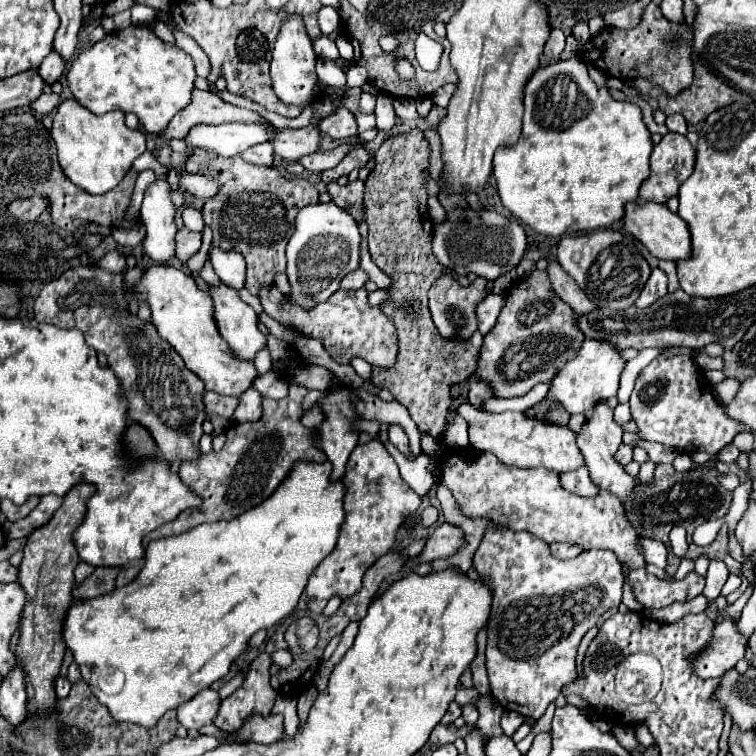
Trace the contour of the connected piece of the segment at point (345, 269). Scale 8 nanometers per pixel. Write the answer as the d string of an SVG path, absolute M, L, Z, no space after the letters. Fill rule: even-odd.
M319 203L303 207L297 213L295 235L287 243L287 277L291 283L289 299L305 309L327 301L339 289L339 281L359 267L359 241L357 221L337 205Z

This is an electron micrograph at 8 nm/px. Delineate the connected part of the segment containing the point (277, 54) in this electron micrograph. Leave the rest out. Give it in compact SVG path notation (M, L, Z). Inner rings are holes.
M289 17L285 25L281 25L281 31L275 41L273 49L273 59L271 59L271 81L273 81L273 91L275 95L287 103L287 105L299 105L307 109L315 97L315 87L317 87L317 71L315 71L317 55L313 51L313 43L305 31L305 25L301 17Z

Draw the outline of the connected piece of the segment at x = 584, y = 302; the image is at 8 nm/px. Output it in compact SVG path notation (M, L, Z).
M551 261L549 267L547 267L547 271L549 271L549 279L551 279L551 283L553 283L553 289L559 293L559 297L561 297L567 305L573 307L573 311L575 311L577 315L581 315L581 313L591 313L593 309L599 309L597 305L593 305L593 303L589 301L589 297L585 297L585 293L581 293L579 285L561 269L561 265L559 265L557 261Z

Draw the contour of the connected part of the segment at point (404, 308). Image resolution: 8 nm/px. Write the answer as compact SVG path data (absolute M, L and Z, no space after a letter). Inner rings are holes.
M413 127L407 133L391 135L383 141L375 155L375 167L365 179L365 209L367 209L367 225L369 225L369 253L375 261L375 265L393 281L391 287L387 287L387 299L379 305L381 311L395 323L397 337L399 337L399 351L397 361L389 369L377 369L377 365L371 367L371 383L379 385L383 389L389 389L399 403L403 403L413 421L417 423L421 433L431 433L433 437L441 437L445 427L445 411L451 405L449 397L449 385L465 381L463 377L471 375L477 367L477 355L483 345L483 335L477 331L467 345L453 343L451 339L443 339L439 331L433 325L429 305L427 305L427 291L433 285L437 277L443 273L449 273L437 257L431 253L431 237L433 237L433 221L427 213L427 193L423 183L423 171L429 167L429 145L423 137L423 131L419 127Z

